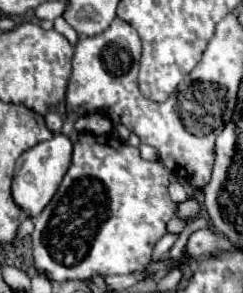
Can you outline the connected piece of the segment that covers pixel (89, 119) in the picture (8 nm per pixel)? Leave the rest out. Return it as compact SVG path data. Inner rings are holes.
M99 112L79 118L79 120L75 122L75 128L77 128L79 132L91 132L91 134L109 134L109 132L113 130L109 116L99 114Z

